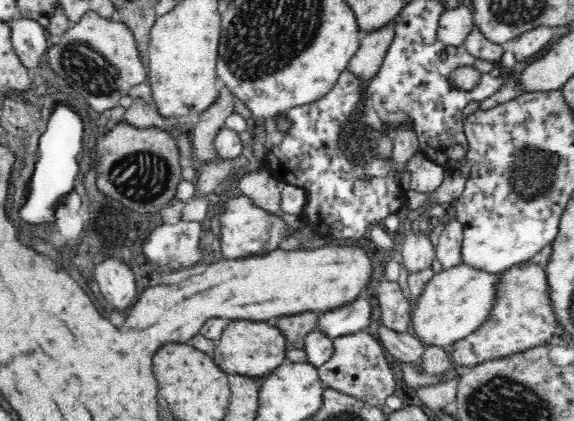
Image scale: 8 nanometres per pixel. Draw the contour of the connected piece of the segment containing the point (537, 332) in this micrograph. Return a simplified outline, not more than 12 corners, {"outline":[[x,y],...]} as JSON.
{"outline":[[537,263],[500,273],[488,320],[450,348],[458,366],[554,342]]}

